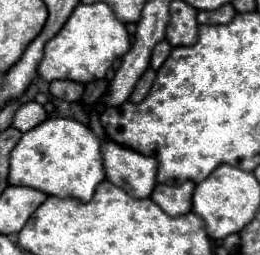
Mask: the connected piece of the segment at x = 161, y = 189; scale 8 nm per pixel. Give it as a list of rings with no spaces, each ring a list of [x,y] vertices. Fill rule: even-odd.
[[[183,182],[181,186],[169,186],[169,184],[157,184],[151,200],[167,214],[171,216],[181,216],[191,212],[191,198],[193,198],[195,184],[193,182]]]

